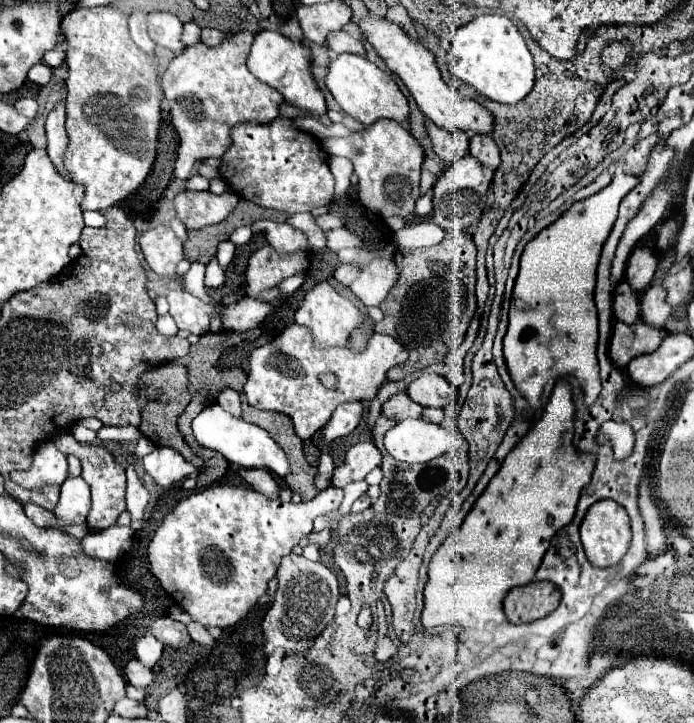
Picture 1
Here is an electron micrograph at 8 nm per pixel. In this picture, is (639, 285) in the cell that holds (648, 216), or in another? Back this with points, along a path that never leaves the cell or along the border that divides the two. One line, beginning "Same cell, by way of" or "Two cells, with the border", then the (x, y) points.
Two cells, with the border (624, 280), (625, 269), (629, 255), (631, 254), (631, 251), (642, 242)

